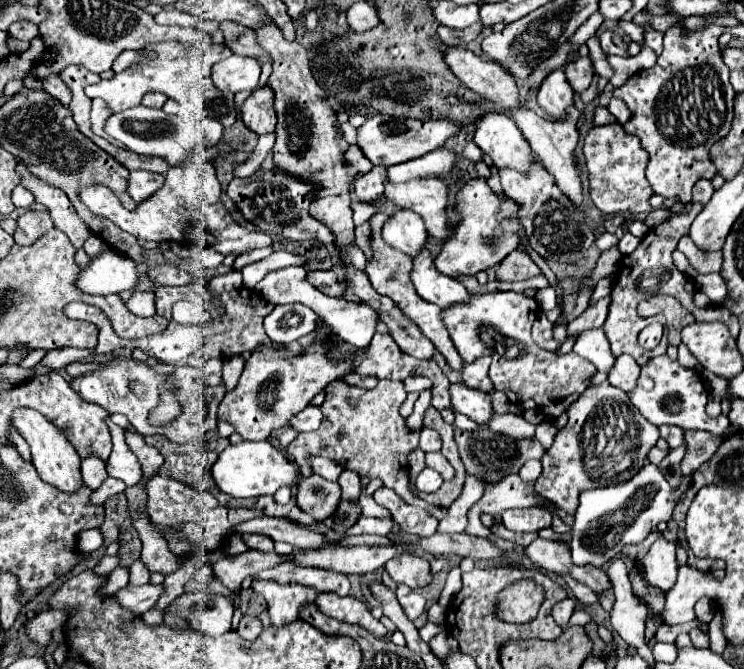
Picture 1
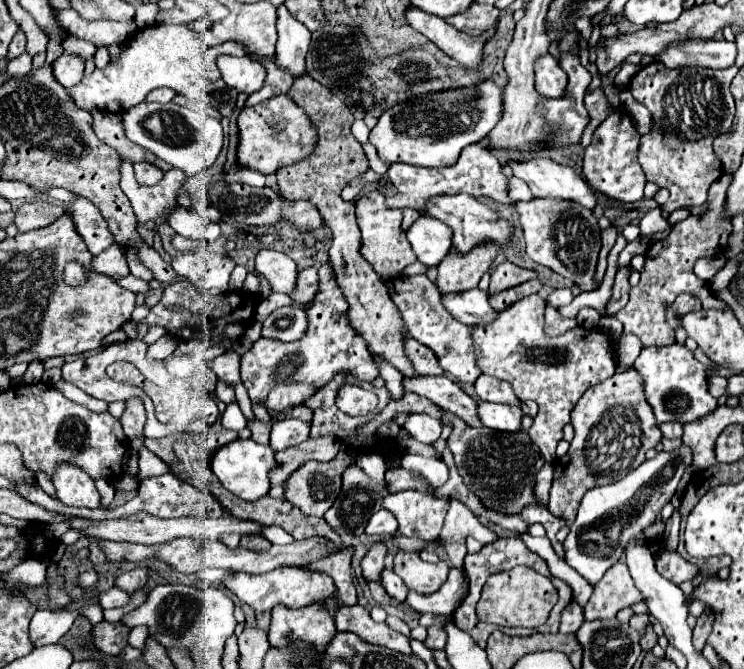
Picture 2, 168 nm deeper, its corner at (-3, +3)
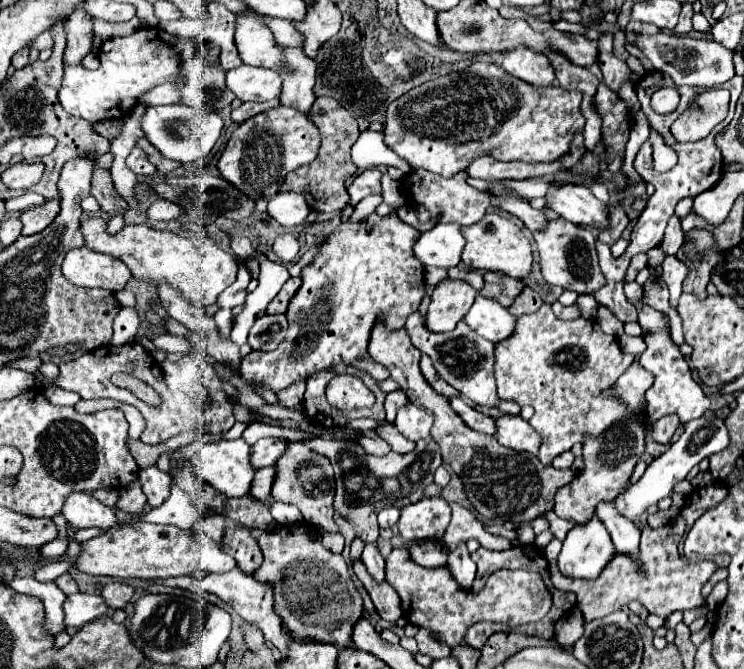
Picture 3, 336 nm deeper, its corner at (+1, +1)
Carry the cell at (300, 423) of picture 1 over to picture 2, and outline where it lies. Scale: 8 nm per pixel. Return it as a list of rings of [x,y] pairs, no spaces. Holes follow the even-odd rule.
[[[290,418],[290,420],[282,420],[282,422],[274,422],[272,424],[272,434],[270,434],[270,448],[274,452],[286,450],[290,446],[298,446],[300,442],[304,442],[310,434],[310,424]]]

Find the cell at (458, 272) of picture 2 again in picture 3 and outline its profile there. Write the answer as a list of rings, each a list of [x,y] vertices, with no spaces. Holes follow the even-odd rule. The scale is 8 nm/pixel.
[[[444,278],[432,292],[432,302],[426,314],[428,328],[434,332],[452,330],[464,318],[464,312],[468,312],[472,306],[476,294],[478,292],[468,282]]]

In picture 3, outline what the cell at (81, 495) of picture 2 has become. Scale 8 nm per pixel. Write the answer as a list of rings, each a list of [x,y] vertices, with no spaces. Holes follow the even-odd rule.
[[[70,492],[64,502],[62,514],[74,528],[110,528],[116,524],[114,510],[104,506],[94,496],[86,496],[86,492]]]

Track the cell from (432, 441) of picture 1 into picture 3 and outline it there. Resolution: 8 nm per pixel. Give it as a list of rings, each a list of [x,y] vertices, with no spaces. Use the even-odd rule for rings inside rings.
[[[408,404],[408,406],[400,408],[396,420],[394,420],[394,424],[398,424],[398,430],[400,430],[408,440],[412,440],[412,442],[430,436],[432,418],[430,418],[422,408],[416,408],[414,404]]]

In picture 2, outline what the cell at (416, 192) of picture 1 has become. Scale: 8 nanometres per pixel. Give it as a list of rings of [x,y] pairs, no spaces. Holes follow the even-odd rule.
[[[458,194],[458,196],[436,196],[428,202],[428,214],[442,220],[444,224],[448,224],[454,232],[454,248],[460,254],[468,254],[468,250],[474,250],[476,246],[484,244],[484,242],[492,242],[498,244],[502,250],[506,250],[514,238],[514,226],[512,222],[500,218],[494,210],[490,210],[486,204],[478,202],[476,198],[468,196],[468,194]]]

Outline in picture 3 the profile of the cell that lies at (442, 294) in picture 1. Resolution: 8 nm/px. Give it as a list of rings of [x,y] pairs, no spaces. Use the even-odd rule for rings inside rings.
[[[476,296],[472,308],[464,316],[464,322],[490,342],[500,342],[508,338],[514,328],[514,316],[504,306],[484,296]]]

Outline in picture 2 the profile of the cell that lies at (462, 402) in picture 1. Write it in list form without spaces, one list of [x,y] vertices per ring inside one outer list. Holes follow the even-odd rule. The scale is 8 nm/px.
[[[478,402],[478,414],[486,428],[500,430],[500,432],[520,432],[522,430],[524,412],[520,406]]]

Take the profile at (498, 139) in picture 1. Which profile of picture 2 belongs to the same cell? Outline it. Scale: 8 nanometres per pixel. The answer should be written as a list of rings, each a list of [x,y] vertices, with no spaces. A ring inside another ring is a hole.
[[[532,152],[526,162],[510,162],[510,168],[514,170],[514,176],[530,186],[534,198],[570,200],[588,210],[594,210],[596,206],[596,192],[580,174],[568,166],[552,162],[540,152]]]

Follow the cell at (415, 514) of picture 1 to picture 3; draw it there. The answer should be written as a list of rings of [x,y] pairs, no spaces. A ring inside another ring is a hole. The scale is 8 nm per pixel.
[[[424,498],[400,508],[398,530],[406,542],[440,540],[450,520],[450,508],[442,498]]]

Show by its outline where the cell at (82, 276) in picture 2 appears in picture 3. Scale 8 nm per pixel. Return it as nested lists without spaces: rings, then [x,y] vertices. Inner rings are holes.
[[[86,246],[66,254],[62,274],[76,286],[106,288],[112,292],[122,290],[130,280],[130,270],[124,262],[108,254],[90,252]]]

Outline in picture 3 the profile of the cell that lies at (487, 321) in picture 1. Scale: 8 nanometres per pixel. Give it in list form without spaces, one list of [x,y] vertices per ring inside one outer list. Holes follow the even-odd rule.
[[[542,304],[536,312],[516,318],[514,332],[494,344],[494,358],[498,398],[534,408],[530,426],[542,438],[538,448],[542,464],[582,442],[582,434],[598,436],[624,416],[624,408],[616,400],[602,398],[600,390],[610,388],[634,356],[624,354],[618,338],[604,334],[596,320],[558,320],[550,304]]]

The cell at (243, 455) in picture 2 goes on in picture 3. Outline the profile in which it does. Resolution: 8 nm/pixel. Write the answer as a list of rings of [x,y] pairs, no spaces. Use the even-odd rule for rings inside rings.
[[[238,438],[238,440],[218,440],[218,442],[208,442],[204,444],[194,456],[192,464],[202,480],[212,484],[218,492],[230,496],[230,498],[240,498],[250,492],[250,484],[254,478],[254,466],[250,462],[250,446]]]

